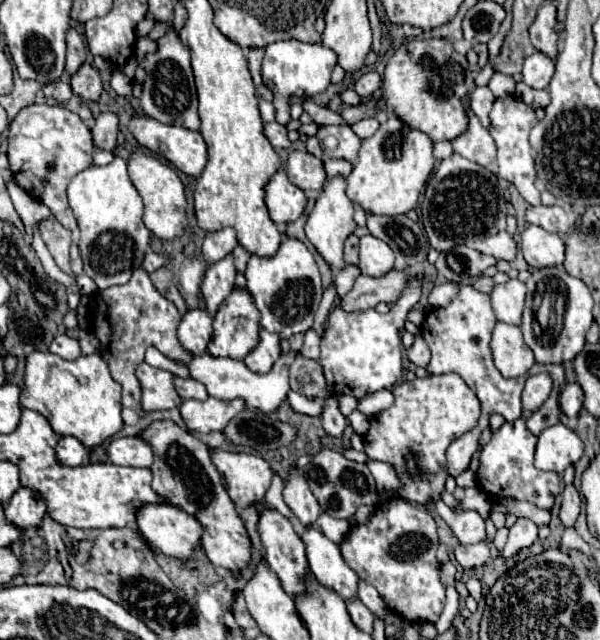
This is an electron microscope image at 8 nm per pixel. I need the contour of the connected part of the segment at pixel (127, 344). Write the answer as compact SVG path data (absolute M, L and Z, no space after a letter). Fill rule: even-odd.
M135 269L133 277L125 285L109 287L107 291L97 291L93 295L93 301L95 301L95 305L93 305L95 309L91 313L89 323L91 323L93 335L101 341L99 353L107 361L113 379L117 383L121 383L121 387L123 387L123 407L129 407L129 409L137 411L139 415L143 415L141 385L135 375L135 367L143 361L145 349L149 345L153 345L165 357L169 357L177 363L183 363L183 365L189 365L193 359L191 353L187 349L183 349L177 339L177 323L181 321L181 315L179 315L177 307L171 301L167 301L153 287L147 271L143 271L143 269ZM105 349L109 349L111 353ZM117 349L125 349L125 353L123 353L125 357L117 357L117 353L115 353Z

